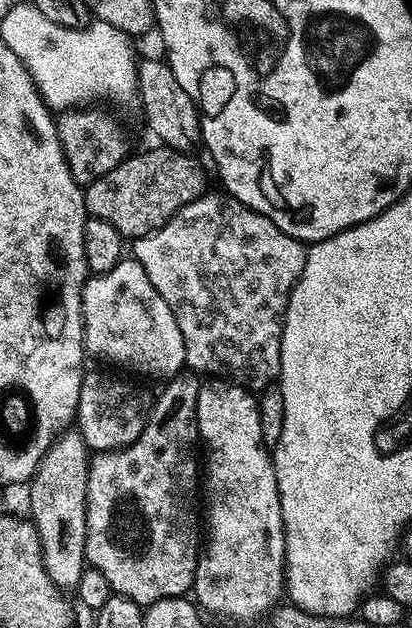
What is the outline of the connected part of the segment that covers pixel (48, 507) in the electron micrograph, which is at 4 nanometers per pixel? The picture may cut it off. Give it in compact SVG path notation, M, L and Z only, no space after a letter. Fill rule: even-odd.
M62 432L47 452L41 456L41 461L37 464L37 472L33 474L27 485L30 513L28 516L33 526L37 528L37 534L41 540L41 562L45 564L47 575L62 591L76 590L79 575L83 575L87 567L85 544L87 543L87 481L90 460L89 444L81 437L80 432Z

